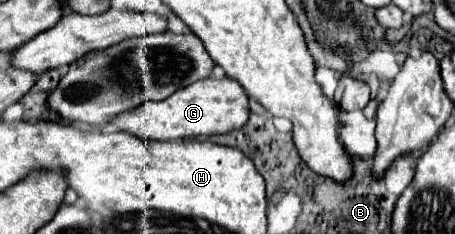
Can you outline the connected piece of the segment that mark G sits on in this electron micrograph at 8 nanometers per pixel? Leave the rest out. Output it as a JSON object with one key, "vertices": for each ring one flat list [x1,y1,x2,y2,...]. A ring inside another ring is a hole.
{"vertices":[[225,76,221,80,199,80,195,84,189,84,187,88,179,88,179,92,159,102,145,102,131,112,123,112,111,118,111,124,115,124,123,132,137,134,141,140,147,142,181,142,187,138,213,136,237,130,247,122,247,118,249,106,241,84]]}

